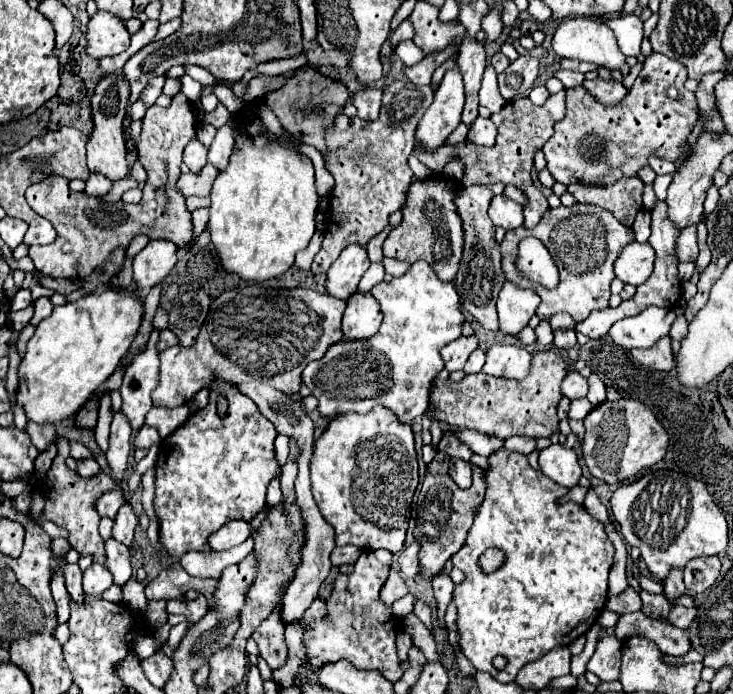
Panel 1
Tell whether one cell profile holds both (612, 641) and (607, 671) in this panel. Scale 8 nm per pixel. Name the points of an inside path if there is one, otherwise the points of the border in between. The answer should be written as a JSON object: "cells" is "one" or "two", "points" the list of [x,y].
{"cells":"one","points":[[605,656]]}

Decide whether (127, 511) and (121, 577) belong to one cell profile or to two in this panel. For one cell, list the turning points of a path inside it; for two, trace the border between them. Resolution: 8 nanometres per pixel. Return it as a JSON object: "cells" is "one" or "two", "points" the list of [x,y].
{"cells":"two","points":[[112,537],[114,537],[116,540],[119,540],[122,544],[125,544],[130,549]]}

